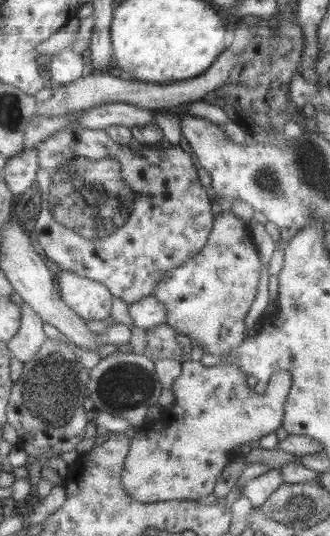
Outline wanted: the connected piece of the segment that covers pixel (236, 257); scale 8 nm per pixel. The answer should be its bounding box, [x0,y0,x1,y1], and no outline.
[154,210,263,356]

